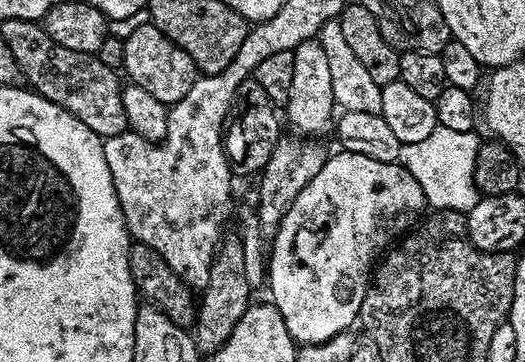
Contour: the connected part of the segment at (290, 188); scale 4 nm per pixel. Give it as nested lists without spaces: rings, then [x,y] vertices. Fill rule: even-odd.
[[[282,136],[275,144],[275,152],[271,152],[271,160],[267,160],[265,169],[260,171],[261,183],[257,186],[257,216],[255,222],[261,226],[265,240],[272,240],[277,235],[277,226],[283,220],[287,208],[295,204],[295,196],[319,176],[323,164],[329,159],[330,151],[325,150],[321,140],[310,140],[305,136]]]

